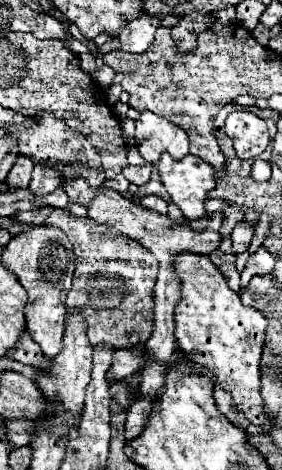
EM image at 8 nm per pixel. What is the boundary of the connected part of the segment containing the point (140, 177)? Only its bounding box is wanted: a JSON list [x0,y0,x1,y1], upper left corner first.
[123,164,153,186]

